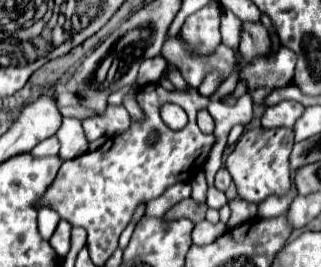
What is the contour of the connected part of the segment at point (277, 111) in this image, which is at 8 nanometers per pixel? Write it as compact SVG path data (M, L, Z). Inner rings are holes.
M285 100L285 102L279 102L277 106L265 108L261 124L263 128L279 128L279 126L293 128L301 114L303 114L303 104L295 100Z

